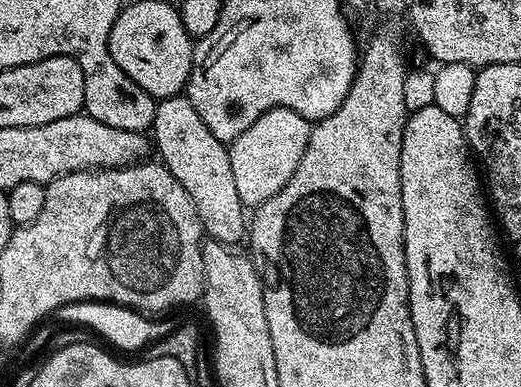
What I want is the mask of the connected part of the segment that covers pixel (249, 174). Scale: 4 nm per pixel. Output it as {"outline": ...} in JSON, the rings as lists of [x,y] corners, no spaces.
{"outline":[[[271,109],[254,119],[242,135],[231,141],[228,150],[238,199],[242,199],[246,207],[255,207],[266,203],[270,195],[278,195],[278,191],[290,183],[290,175],[294,175],[311,134],[310,122],[292,109]]]}

